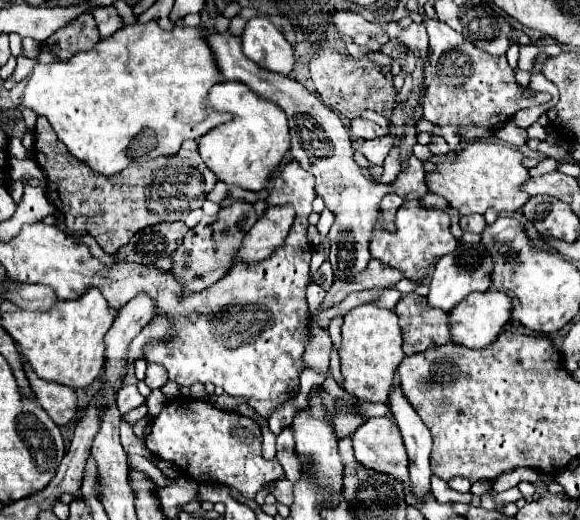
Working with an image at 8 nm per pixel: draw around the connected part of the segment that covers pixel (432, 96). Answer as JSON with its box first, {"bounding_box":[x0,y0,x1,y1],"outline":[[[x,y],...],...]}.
{"bounding_box":[422,17,552,127],"outline":[[[424,17],[430,37],[430,55],[424,71],[424,95],[422,111],[424,119],[444,127],[444,125],[478,125],[478,127],[500,127],[510,121],[512,115],[524,107],[536,107],[548,103],[552,97],[548,93],[522,95],[520,85],[514,81],[514,71],[506,57],[492,57],[486,51],[474,47],[466,37],[456,33],[452,27],[438,19]]]}

